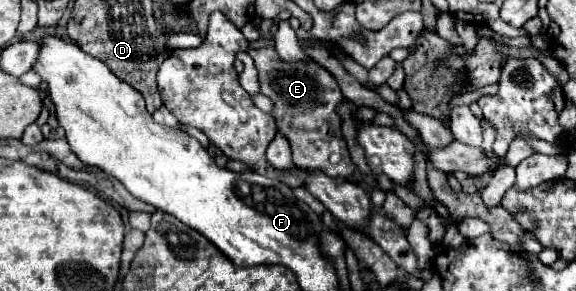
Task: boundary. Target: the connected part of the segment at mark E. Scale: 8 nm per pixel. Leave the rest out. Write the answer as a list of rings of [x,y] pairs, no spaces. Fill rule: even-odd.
[[[249,49],[249,55],[259,71],[261,93],[267,95],[275,105],[273,117],[277,121],[277,131],[283,133],[291,143],[293,163],[299,169],[323,169],[333,177],[349,177],[355,171],[355,165],[351,163],[347,143],[341,135],[337,107],[343,101],[343,95],[335,77],[321,65],[283,63],[271,49]],[[335,153],[341,155],[339,163],[331,163],[331,155]]]

